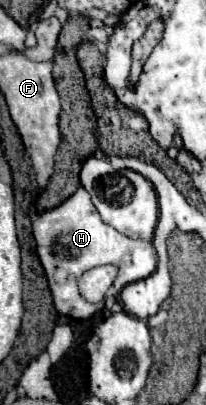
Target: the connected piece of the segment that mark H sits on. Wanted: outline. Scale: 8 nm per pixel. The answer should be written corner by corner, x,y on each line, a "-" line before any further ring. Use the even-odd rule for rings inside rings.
79,188
73,196
69,196
61,206
37,216
33,220
33,236
37,242
37,254
45,268
49,288
53,292
55,308
57,312
77,318
77,320
89,320
95,312
103,308
103,302
89,304
81,298
77,282
83,272
95,268
113,264
117,268
117,278
113,286
109,288
107,296
117,296
123,286
137,282
139,278
147,278
156,269
157,256
151,242
134,240
119,234
117,230
109,228
97,214
97,208
91,202
89,192
85,188

